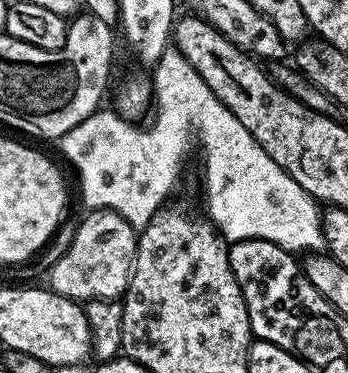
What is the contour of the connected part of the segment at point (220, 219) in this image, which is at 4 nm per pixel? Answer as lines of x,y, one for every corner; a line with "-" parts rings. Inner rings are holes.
169,49
164,52
164,56
160,58
158,64
160,70
160,87
154,91
154,111
156,107
156,116
152,119
148,131
139,131
139,126
133,125
129,120
120,118
112,109
101,109
93,113
90,117
86,117
86,121
82,121
74,129
70,129
58,140
58,147
64,150
64,155
70,162
76,166
76,175
80,178
80,195
84,198
85,208
103,209
105,211
113,211
118,213
124,219
125,223
133,229
143,229
149,221
156,216
157,211
169,202
168,194
176,187
176,182
180,179
180,166
184,163
184,158
188,155
188,138
191,137
192,131
200,138
200,143
204,146
204,199
208,202
207,218
213,227
220,232
225,240
235,241
237,239
265,239
271,243
278,244
279,247
293,253
316,253
324,247
324,228
322,226
322,213
318,208
317,200
306,193
306,189
302,189
302,185
298,185
298,181
294,181
294,177
290,177
282,170
279,165
272,160
266,153
266,149
256,146
254,137
246,129
246,125
242,125
238,121
238,117
234,117
234,113
230,113
230,109
226,109
226,105
222,105
222,101
218,101
218,97
214,97
214,93
210,93
210,85
206,85
206,81
202,81
202,77
198,77
198,73
194,73
194,69
188,61
180,56
179,51

